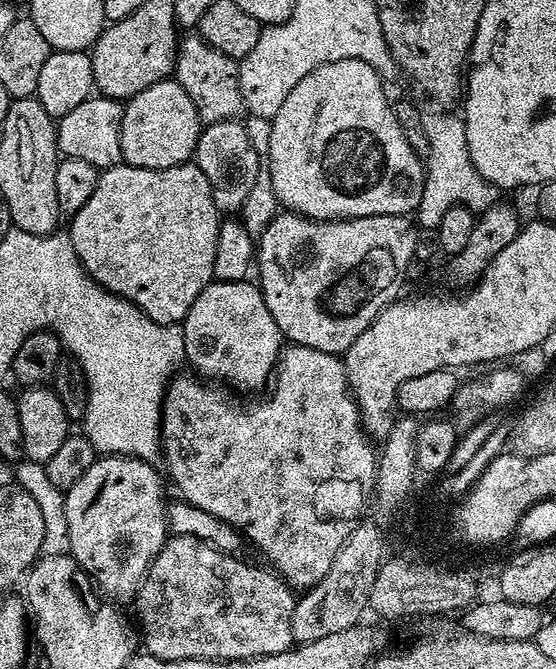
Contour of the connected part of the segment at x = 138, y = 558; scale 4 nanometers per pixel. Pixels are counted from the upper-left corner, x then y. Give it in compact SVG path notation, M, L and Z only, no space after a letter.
M104 454L63 493L67 551L79 568L92 577L95 587L120 606L135 601L152 559L170 535L164 484L152 467L137 456Z

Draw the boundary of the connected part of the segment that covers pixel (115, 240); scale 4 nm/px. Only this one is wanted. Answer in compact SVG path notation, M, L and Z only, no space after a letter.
M123 162L116 164L113 168L103 169L96 177L94 194L86 198L86 206L82 210L71 213L72 228L67 229L68 237L72 240L74 254L82 262L82 266L94 279L106 290L126 298L138 310L142 310L154 322L159 324L180 324L186 318L190 306L194 306L194 298L206 290L206 286L211 284L216 274L216 247L218 246L218 234L222 223L222 214L214 206L214 198L210 194L210 182L206 182L206 174L195 162L170 166L169 168L135 168Z

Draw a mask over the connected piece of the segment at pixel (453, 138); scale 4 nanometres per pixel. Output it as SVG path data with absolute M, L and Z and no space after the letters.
M436 106L425 107L421 111L422 126L426 130L428 150L424 166L424 185L422 198L418 202L415 215L438 218L446 214L455 204L468 208L473 214L485 212L489 204L497 203L498 189L478 174L474 162L470 162L470 150L466 146L466 130L464 121L459 115L448 116L447 111Z

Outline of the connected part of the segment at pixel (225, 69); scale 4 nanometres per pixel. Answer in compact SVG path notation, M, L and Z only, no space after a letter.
M199 35L187 36L190 37L185 41L183 39L178 46L174 78L186 90L186 94L189 94L195 109L198 110L201 123L213 124L239 117L245 109L241 97L239 63L221 51L214 50Z

